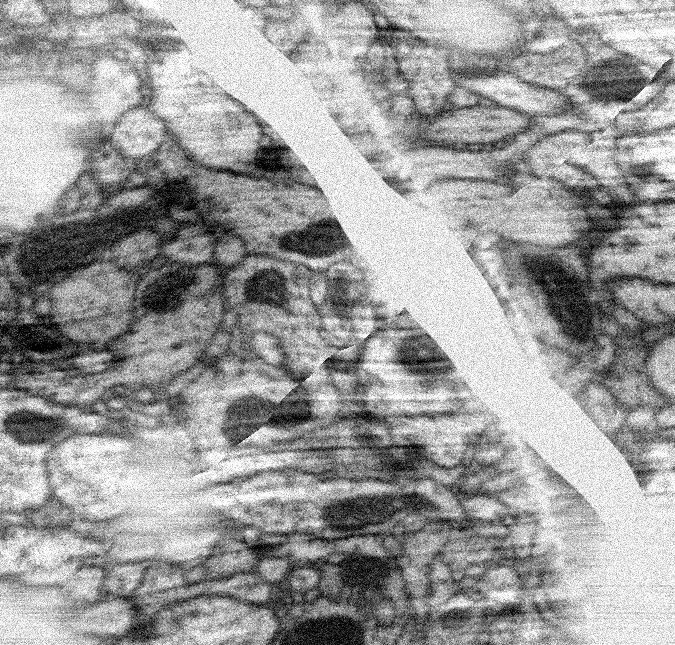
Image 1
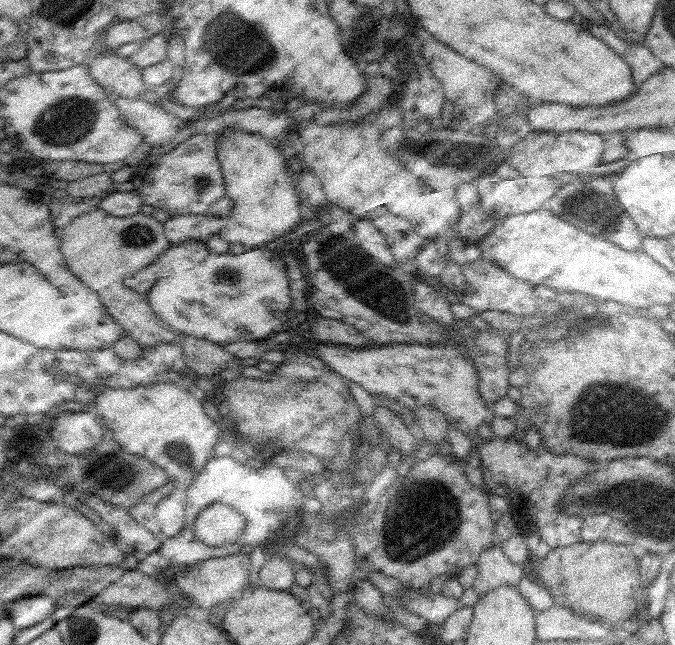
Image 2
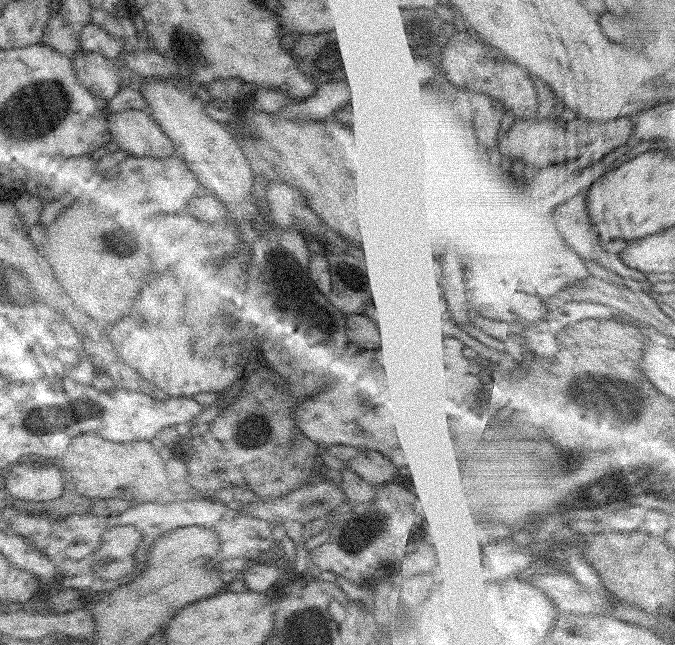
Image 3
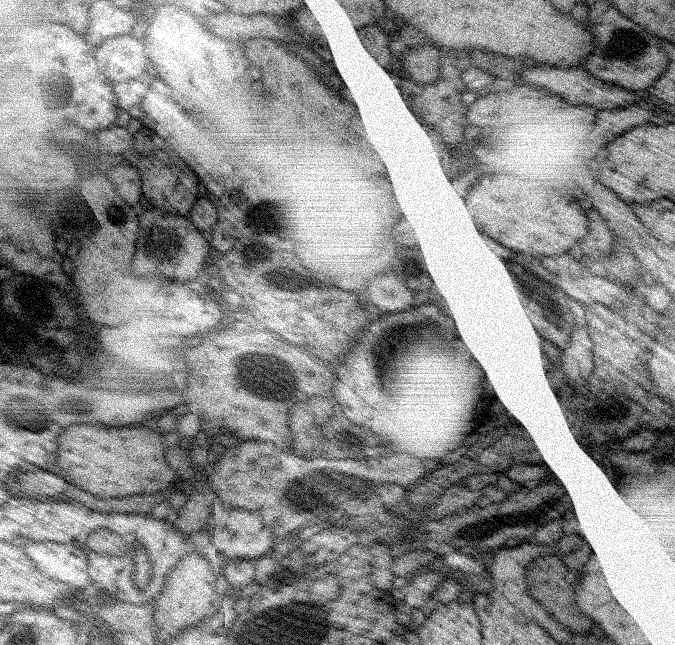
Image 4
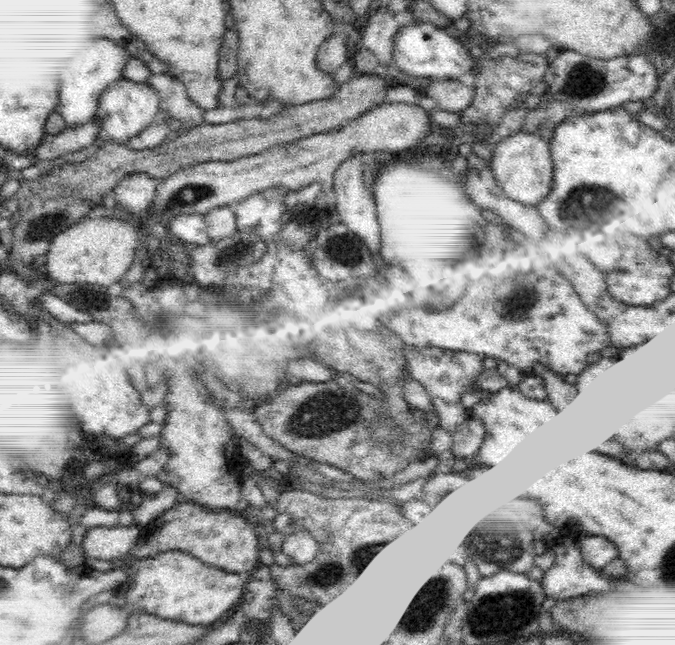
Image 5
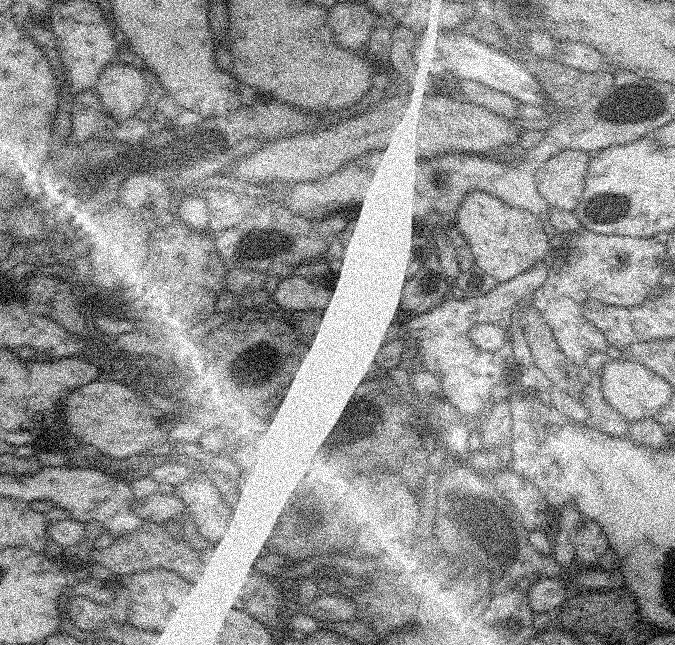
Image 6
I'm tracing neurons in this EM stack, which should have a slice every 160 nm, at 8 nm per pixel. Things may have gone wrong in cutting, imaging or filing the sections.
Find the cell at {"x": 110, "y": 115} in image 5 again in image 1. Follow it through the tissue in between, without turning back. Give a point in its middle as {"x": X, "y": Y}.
{"x": 138, "y": 134}

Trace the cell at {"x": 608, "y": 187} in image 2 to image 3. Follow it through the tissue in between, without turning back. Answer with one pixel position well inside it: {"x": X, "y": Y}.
{"x": 572, "y": 220}

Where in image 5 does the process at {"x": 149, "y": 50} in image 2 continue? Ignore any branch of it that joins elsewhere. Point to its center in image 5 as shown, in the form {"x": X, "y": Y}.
{"x": 88, "y": 64}

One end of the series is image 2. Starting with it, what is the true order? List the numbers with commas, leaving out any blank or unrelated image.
2, 3, 4, 1, 6, 5

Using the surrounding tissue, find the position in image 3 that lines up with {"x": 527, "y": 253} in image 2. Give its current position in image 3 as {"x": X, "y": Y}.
{"x": 505, "y": 293}

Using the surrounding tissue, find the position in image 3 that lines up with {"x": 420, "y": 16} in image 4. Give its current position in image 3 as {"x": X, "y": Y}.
{"x": 472, "y": 11}

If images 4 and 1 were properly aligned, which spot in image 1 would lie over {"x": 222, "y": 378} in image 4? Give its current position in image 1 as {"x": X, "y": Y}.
{"x": 220, "y": 434}

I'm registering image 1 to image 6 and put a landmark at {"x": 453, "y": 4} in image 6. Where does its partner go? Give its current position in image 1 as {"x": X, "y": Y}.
{"x": 431, "y": 27}

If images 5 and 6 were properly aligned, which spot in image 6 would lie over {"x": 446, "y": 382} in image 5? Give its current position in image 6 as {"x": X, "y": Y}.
{"x": 471, "y": 369}

